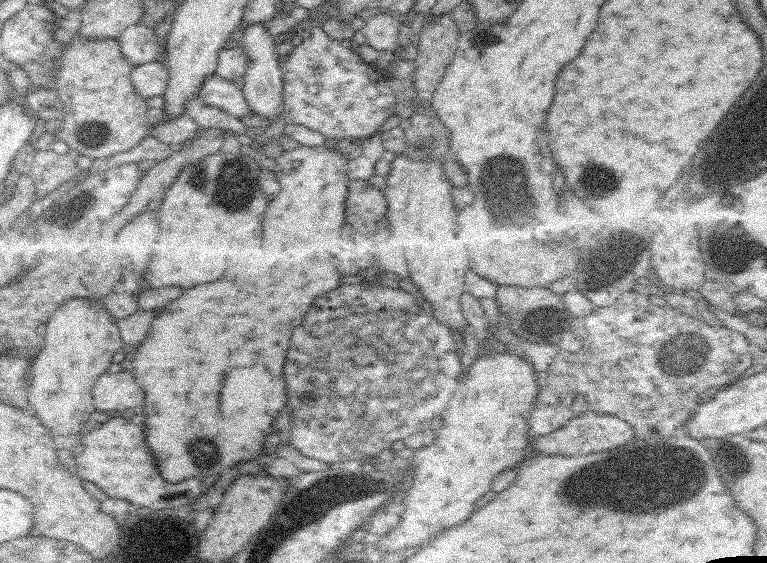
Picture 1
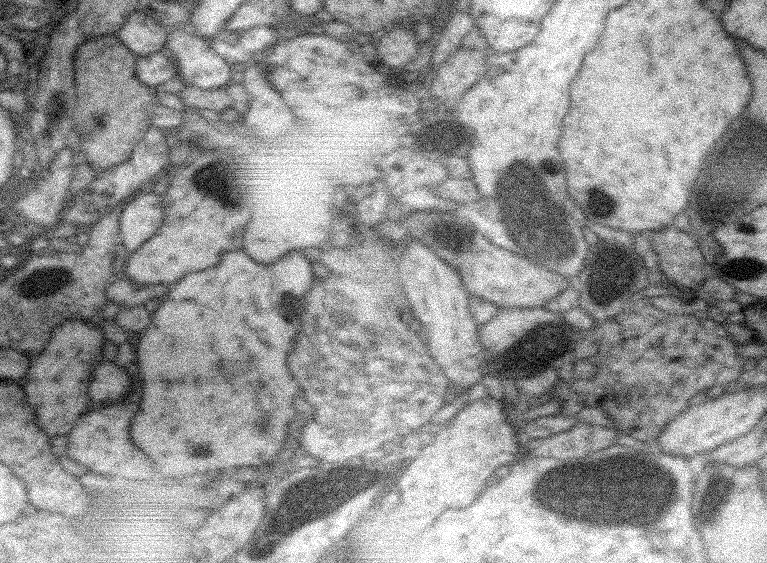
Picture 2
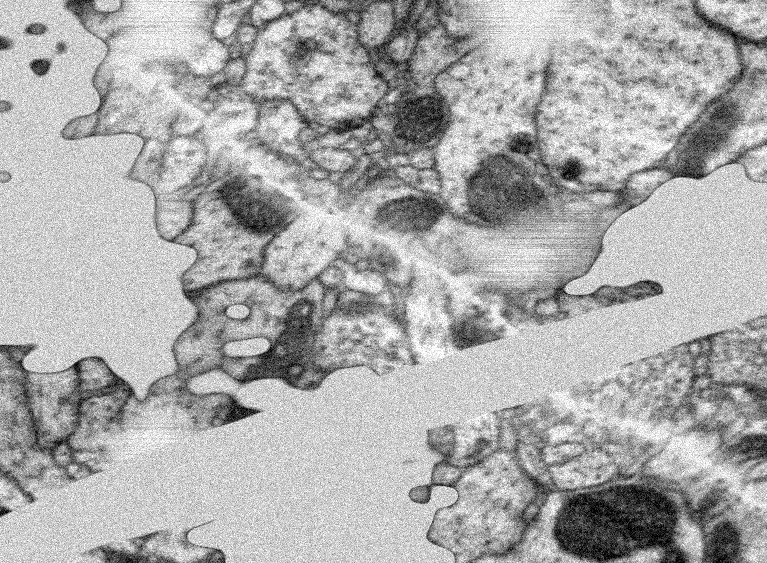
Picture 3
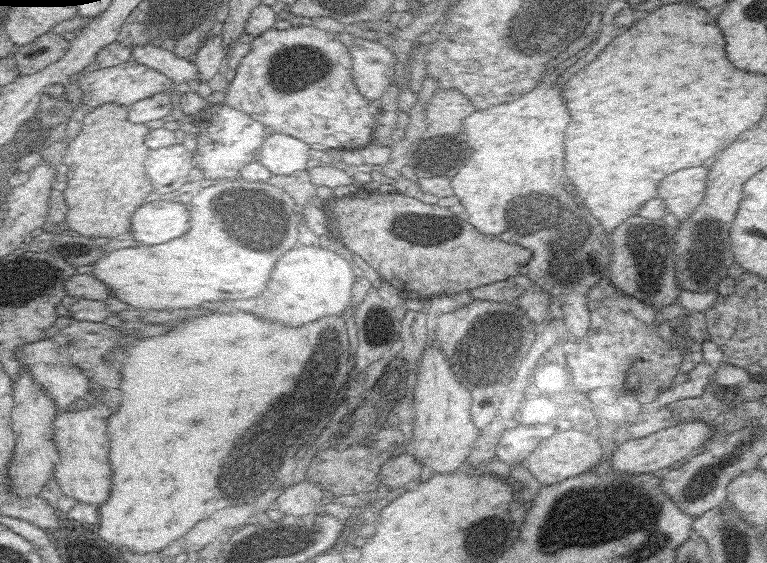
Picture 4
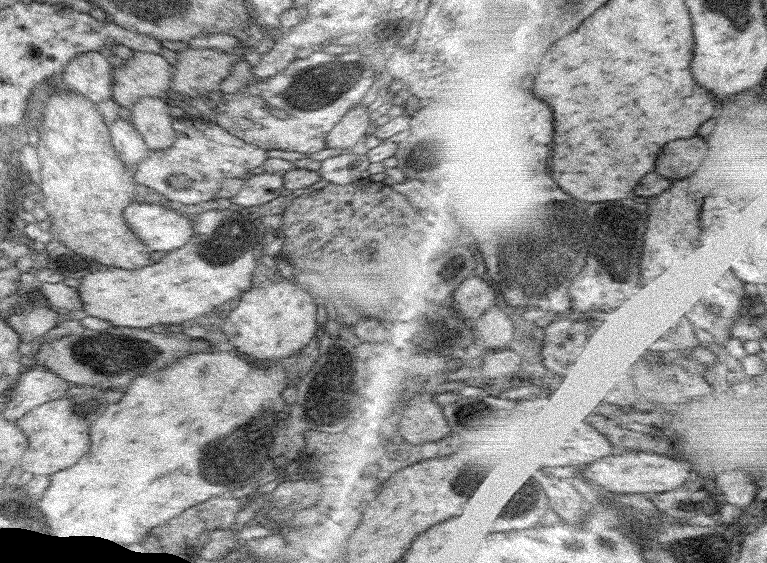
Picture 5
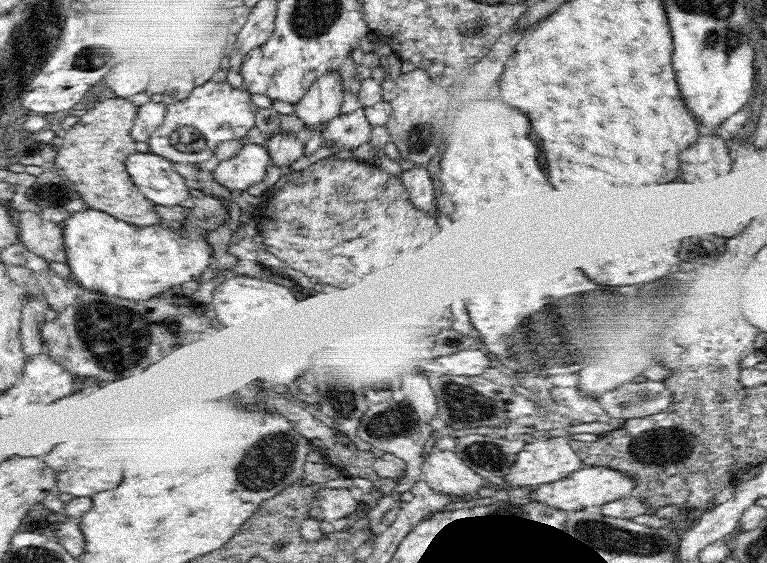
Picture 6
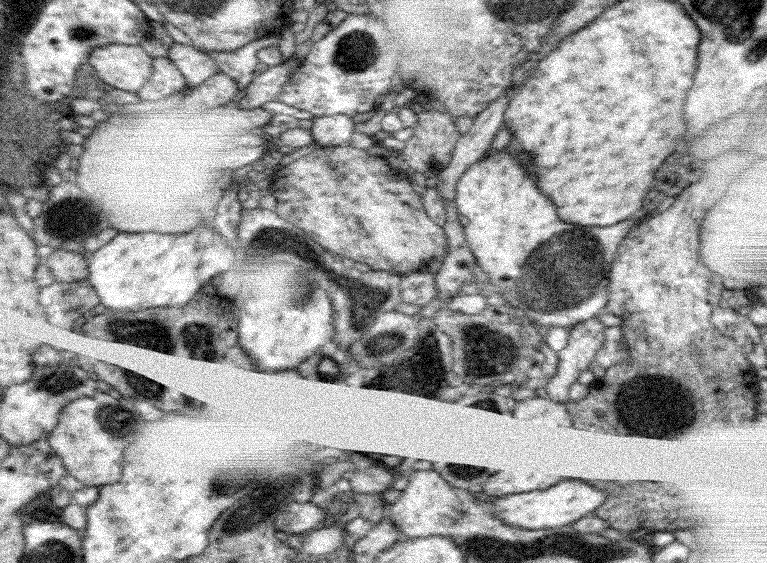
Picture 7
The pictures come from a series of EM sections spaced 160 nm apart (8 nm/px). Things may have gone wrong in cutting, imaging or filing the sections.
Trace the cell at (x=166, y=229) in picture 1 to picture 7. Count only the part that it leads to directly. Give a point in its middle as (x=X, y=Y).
(x=130, y=271)

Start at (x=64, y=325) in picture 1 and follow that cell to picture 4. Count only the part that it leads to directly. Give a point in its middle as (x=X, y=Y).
(x=36, y=448)

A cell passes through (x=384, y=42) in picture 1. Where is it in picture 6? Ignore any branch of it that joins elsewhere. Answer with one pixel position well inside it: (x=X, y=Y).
(x=326, y=97)

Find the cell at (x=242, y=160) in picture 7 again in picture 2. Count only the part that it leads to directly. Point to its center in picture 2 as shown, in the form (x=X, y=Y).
(x=268, y=118)

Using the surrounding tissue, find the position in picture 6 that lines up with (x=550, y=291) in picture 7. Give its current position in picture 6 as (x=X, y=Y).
(x=547, y=352)

